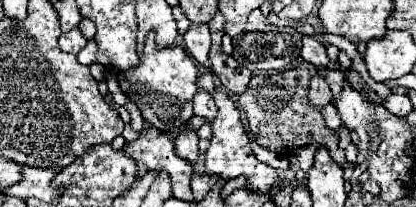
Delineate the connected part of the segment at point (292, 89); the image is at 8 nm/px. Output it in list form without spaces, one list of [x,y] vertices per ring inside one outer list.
[[[295,67],[295,69],[273,73],[273,75],[255,75],[247,91],[239,95],[239,107],[245,111],[249,135],[261,147],[279,155],[289,155],[295,149],[303,145],[311,145],[311,143],[327,145],[331,157],[343,167],[344,178],[350,181],[354,167],[346,160],[345,151],[339,148],[337,133],[325,125],[321,113],[315,111],[315,107],[309,103],[307,99],[309,81],[311,77],[307,67]]]

